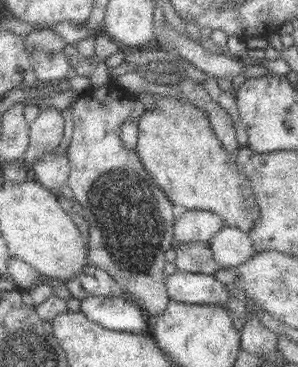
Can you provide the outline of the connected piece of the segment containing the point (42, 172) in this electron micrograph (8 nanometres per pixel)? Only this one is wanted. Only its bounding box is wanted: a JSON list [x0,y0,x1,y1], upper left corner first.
[30,152,72,196]

